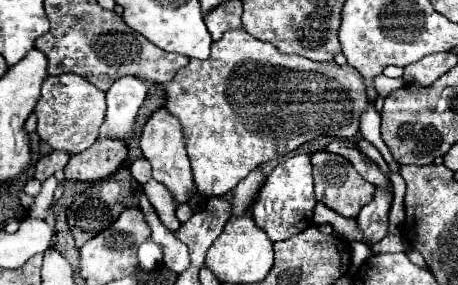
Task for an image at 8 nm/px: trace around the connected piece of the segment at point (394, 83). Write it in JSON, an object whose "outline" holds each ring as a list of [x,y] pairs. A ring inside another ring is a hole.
{"outline":[[[382,74],[374,78],[374,88],[376,88],[378,96],[388,96],[390,92],[398,90],[400,86],[404,86],[402,78],[398,78],[398,80],[392,80],[392,78],[386,78],[386,76],[382,76]]]}

